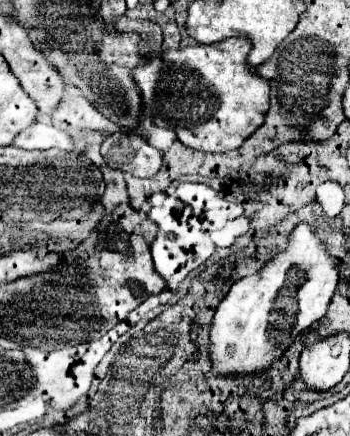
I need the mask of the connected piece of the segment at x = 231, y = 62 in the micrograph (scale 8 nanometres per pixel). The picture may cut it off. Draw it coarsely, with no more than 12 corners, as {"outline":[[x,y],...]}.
{"outline":[[249,39],[161,49],[133,69],[141,119],[237,149],[269,83]]}

